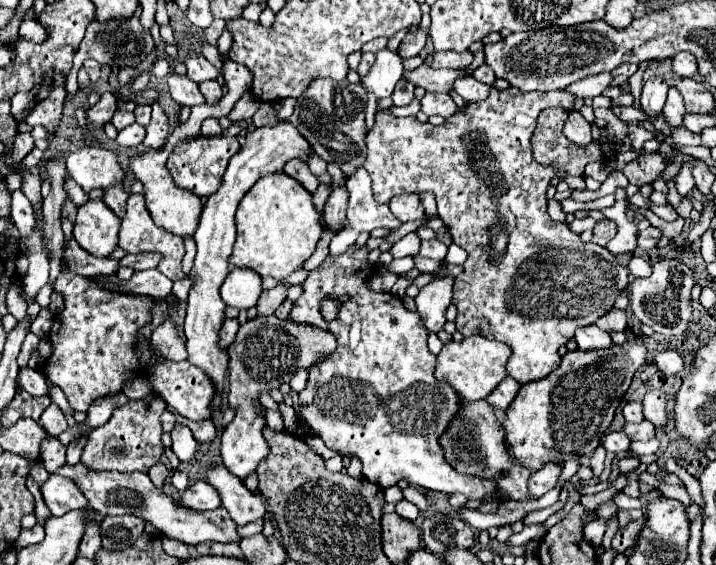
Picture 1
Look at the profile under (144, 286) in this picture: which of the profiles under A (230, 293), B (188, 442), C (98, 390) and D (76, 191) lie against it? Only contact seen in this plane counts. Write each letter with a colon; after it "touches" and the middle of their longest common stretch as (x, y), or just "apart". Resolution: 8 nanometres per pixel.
A: apart
B: apart
C: touches (146, 295)
D: apart

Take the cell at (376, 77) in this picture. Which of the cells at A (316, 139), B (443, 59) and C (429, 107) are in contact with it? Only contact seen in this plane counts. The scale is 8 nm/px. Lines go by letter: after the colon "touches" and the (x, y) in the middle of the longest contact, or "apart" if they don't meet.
A: touches (363, 87)
B: apart
C: apart

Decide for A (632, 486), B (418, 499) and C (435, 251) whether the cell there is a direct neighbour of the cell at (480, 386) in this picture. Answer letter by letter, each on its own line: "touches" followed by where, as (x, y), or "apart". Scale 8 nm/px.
A: apart
B: apart
C: apart

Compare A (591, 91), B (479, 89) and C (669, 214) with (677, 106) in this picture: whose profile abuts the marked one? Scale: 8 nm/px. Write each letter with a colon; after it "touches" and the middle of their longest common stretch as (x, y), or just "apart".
A: apart
B: apart
C: apart

